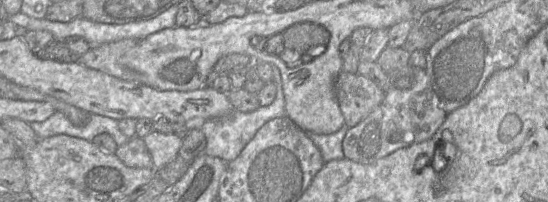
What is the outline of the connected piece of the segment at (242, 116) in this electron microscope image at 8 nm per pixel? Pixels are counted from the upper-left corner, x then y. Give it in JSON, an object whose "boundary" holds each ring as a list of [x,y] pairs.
{"boundary":[[[272,65],[272,70],[273,82],[277,87],[275,100],[270,105],[260,106],[258,109],[252,112],[241,112],[234,110],[231,114],[225,117],[207,120],[201,127],[201,130],[203,131],[207,140],[205,154],[212,157],[218,157],[227,164],[240,155],[242,150],[253,139],[257,131],[266,122],[275,118],[286,117],[285,98],[280,70],[275,65]]]}

